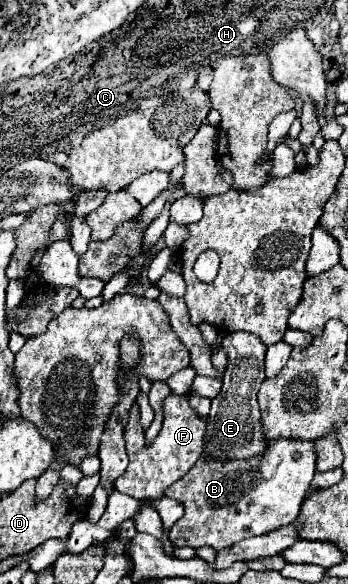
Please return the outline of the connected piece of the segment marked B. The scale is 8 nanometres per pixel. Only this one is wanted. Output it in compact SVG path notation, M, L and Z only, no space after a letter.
M266 439L264 453L252 459L218 461L202 455L200 461L164 493L184 505L184 517L178 519L170 531L174 547L208 545L222 551L242 539L266 535L290 525L316 473L314 447L314 441L304 439Z

